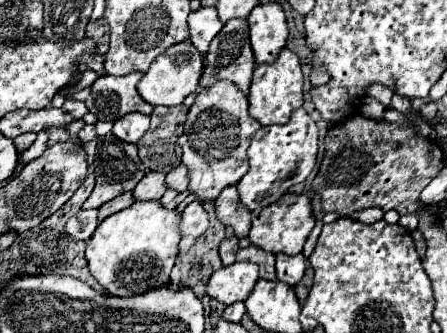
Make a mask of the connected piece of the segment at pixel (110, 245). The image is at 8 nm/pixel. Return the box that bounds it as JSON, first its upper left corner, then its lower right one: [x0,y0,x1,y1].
[86,201,182,297]

